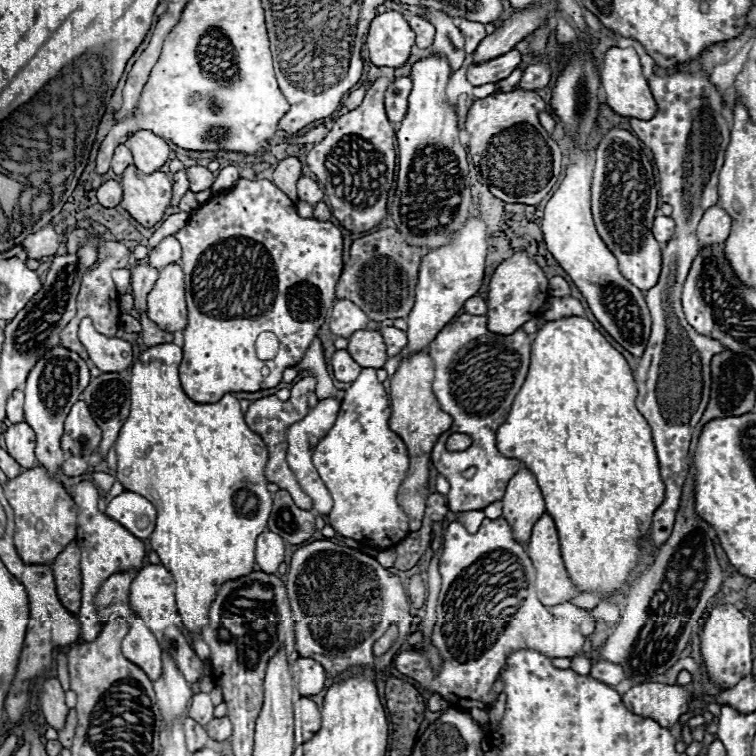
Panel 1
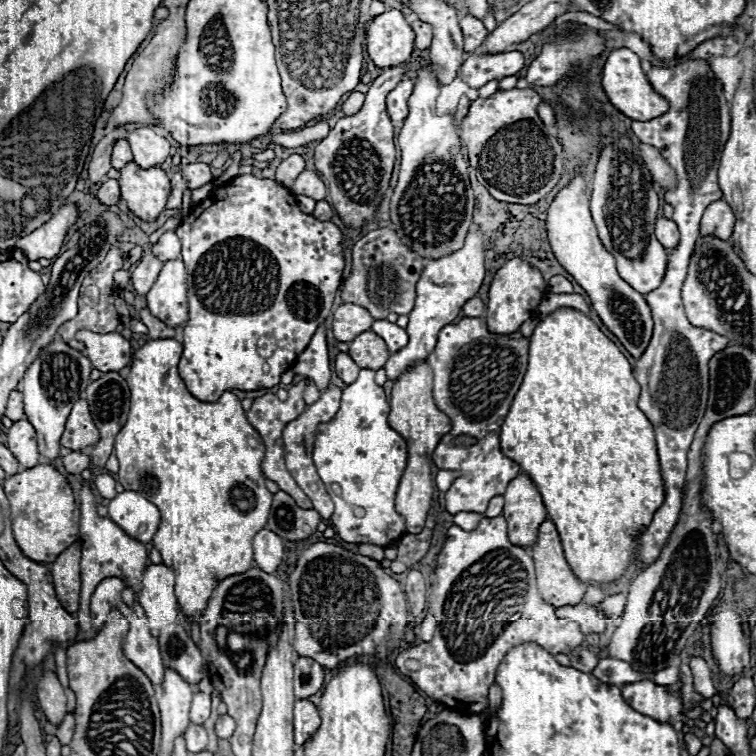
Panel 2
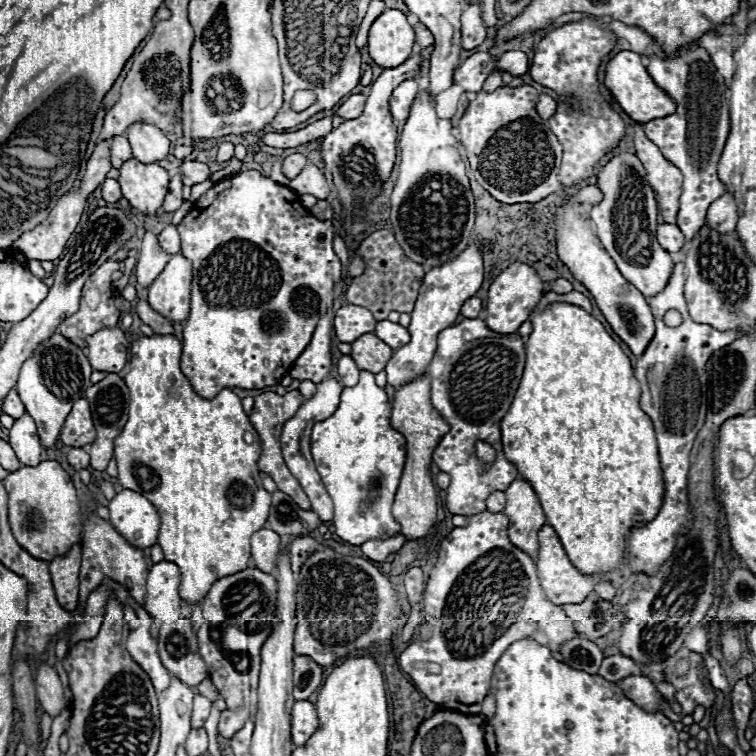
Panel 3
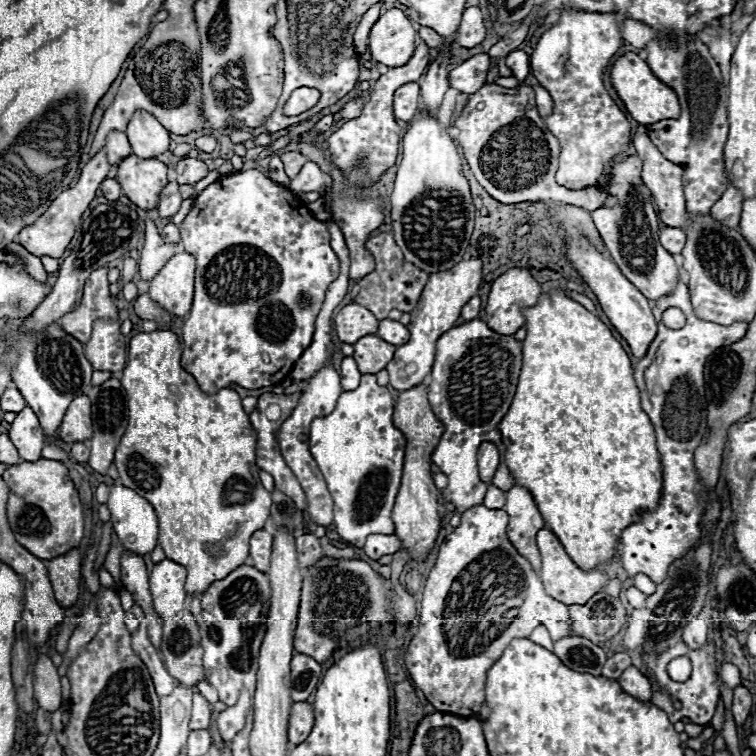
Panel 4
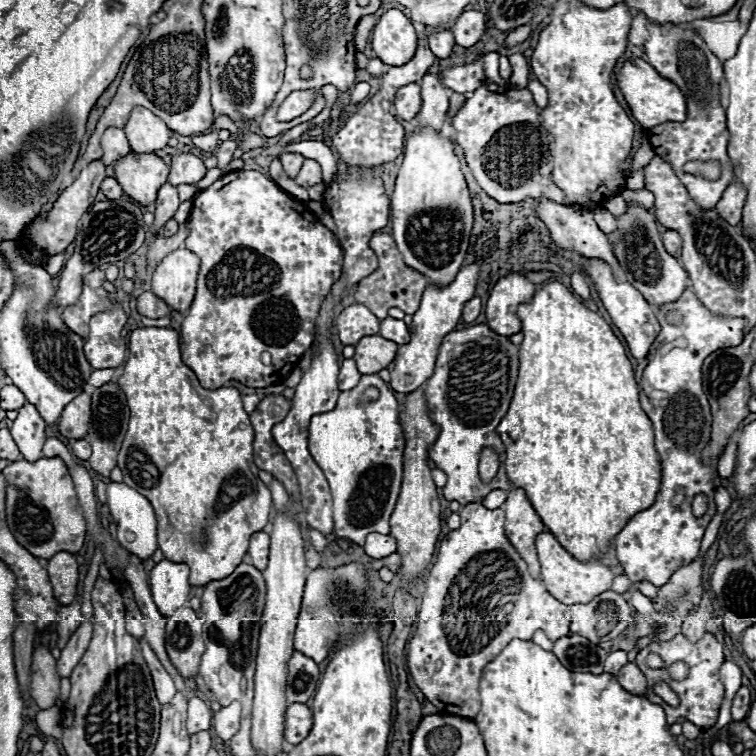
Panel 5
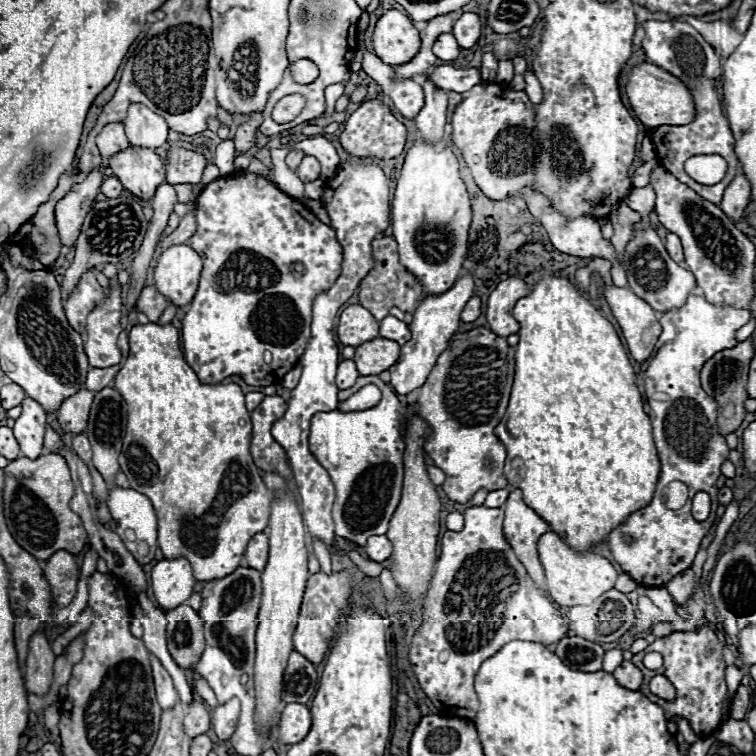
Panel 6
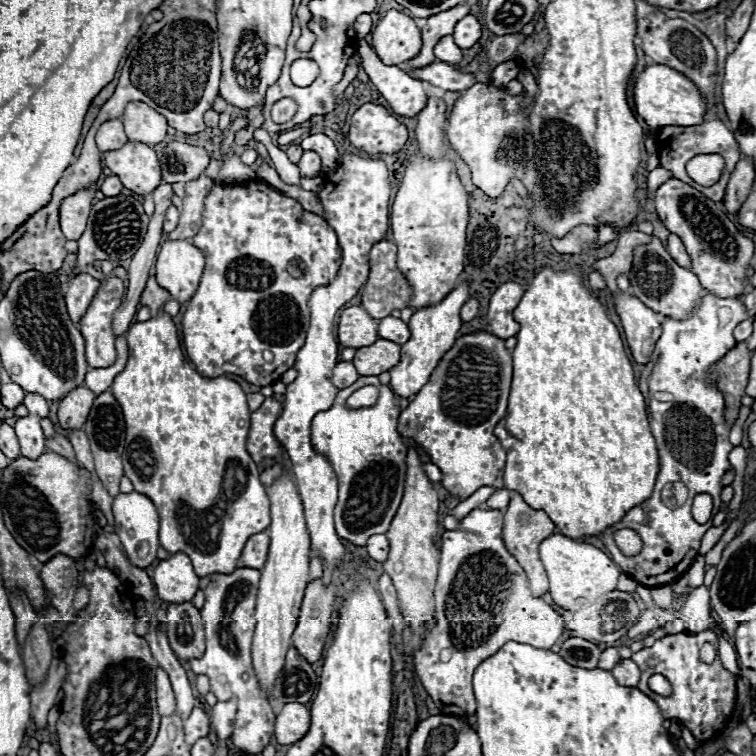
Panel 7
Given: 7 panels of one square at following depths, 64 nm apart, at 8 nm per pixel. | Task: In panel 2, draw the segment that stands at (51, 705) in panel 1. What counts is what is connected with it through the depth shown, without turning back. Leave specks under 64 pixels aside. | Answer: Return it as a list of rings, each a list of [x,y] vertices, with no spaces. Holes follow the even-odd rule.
[[[44,672],[38,682],[38,702],[50,724],[58,726],[66,716],[66,696],[54,672]]]

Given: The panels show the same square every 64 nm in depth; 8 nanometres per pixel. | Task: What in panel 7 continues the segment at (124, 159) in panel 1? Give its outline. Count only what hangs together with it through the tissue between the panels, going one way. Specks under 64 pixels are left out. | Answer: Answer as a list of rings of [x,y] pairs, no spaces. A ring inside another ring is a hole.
[[[108,120],[100,126],[98,134],[96,134],[96,144],[100,148],[100,152],[110,152],[110,150],[118,150],[128,142],[122,122],[120,120]]]

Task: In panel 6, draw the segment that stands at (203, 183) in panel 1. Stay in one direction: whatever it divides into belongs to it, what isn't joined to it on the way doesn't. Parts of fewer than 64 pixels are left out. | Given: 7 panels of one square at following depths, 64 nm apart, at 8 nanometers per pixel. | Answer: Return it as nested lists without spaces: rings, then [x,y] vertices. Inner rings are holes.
[[[170,148],[164,166],[168,184],[198,184],[206,168],[206,158],[192,150]]]

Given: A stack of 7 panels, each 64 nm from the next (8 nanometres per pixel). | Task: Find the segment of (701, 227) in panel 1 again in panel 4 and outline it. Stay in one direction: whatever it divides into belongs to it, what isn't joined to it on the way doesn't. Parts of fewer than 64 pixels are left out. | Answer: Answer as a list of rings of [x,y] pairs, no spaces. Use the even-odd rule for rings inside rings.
[[[730,186],[722,198],[712,206],[710,216],[714,220],[720,220],[720,224],[726,224],[726,228],[736,228],[740,222],[740,212],[742,212],[742,194]]]

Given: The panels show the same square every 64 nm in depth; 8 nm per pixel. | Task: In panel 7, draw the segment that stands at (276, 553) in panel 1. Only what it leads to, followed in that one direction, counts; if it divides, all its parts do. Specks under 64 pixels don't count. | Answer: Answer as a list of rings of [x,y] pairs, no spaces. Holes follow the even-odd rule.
[[[260,532],[260,534],[254,534],[246,546],[244,546],[244,552],[242,552],[242,564],[246,568],[262,568],[262,564],[266,564],[268,560],[268,544],[270,544],[270,536],[266,532]]]

